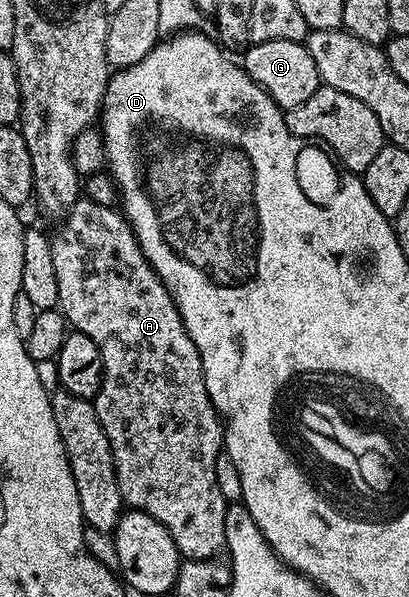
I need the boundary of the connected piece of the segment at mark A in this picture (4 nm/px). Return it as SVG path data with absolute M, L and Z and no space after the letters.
M81 199L69 212L67 212L67 216L62 218L60 225L63 226L61 226L56 233L53 233L53 236L51 237L51 246L53 247L53 267L57 271L57 291L59 292L58 308L61 310L63 316L66 317L68 326L70 326L74 332L89 335L89 339L93 339L93 343L97 343L97 347L101 351L101 359L103 360L103 382L99 388L99 394L93 398L93 404L96 409L97 419L100 420L100 425L104 429L105 435L108 437L109 447L112 451L113 463L115 464L116 481L120 487L120 495L122 497L123 504L124 506L133 509L140 509L149 515L153 515L153 519L157 519L157 523L161 523L165 527L165 531L169 531L169 535L173 535L173 543L177 543L180 558L189 561L209 561L218 558L220 554L224 552L227 544L227 540L225 539L225 515L227 514L227 507L229 504L229 502L221 495L221 491L217 491L217 471L215 470L217 467L217 459L223 449L223 427L221 424L221 418L219 414L216 413L213 403L209 399L209 391L205 391L205 379L203 378L203 368L201 367L201 355L197 351L197 347L193 343L193 339L189 339L189 335L185 331L185 323L177 311L175 300L171 298L171 292L167 290L163 280L157 276L153 271L153 267L145 259L145 255L139 246L139 240L135 238L135 233L131 229L131 224L127 222L127 218L123 216L122 212L120 212L118 208L110 205L99 205L95 201L88 199Z

